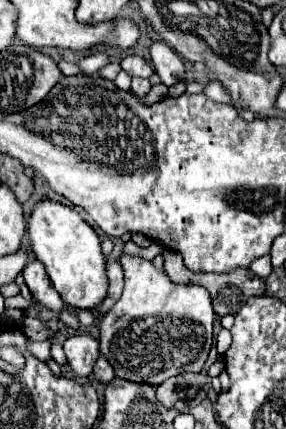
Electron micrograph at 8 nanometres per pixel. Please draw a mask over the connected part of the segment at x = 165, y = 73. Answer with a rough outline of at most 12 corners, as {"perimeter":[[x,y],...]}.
{"perimeter":[[162,41],[150,45],[152,65],[164,85],[184,79],[182,59]]}

